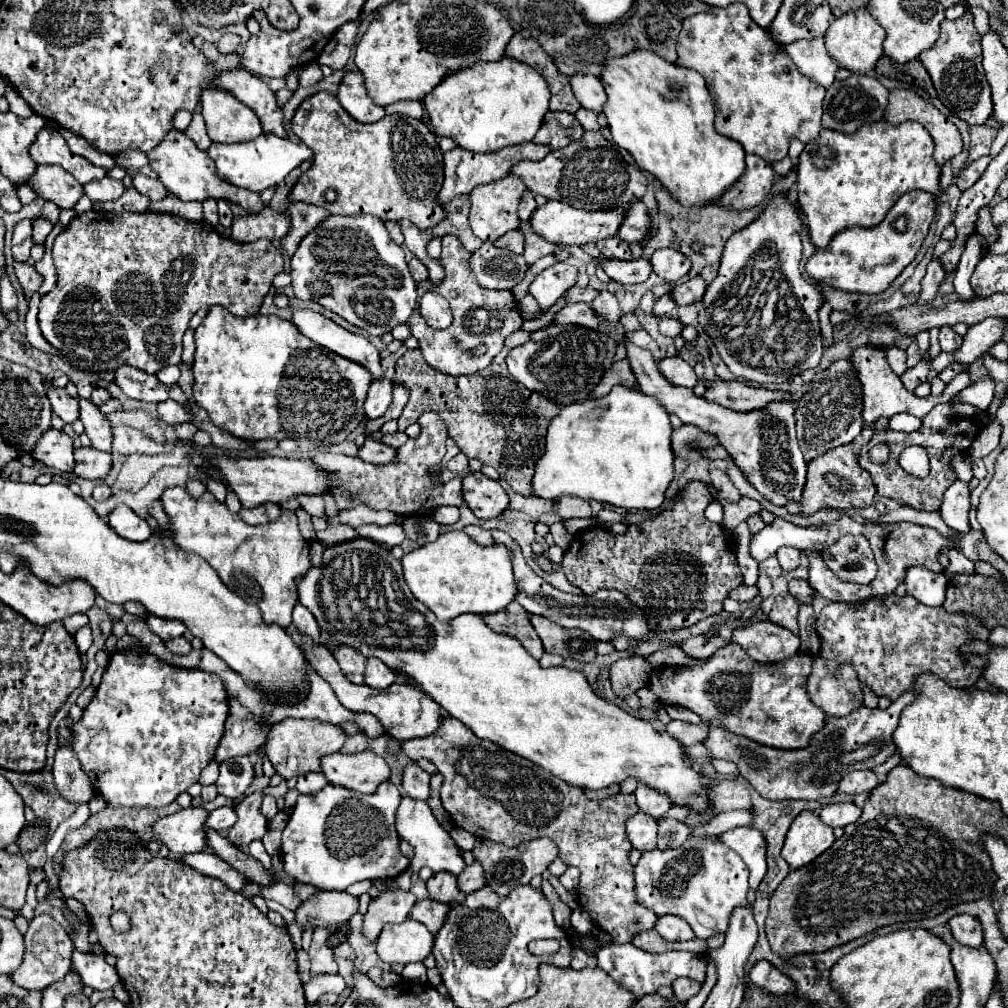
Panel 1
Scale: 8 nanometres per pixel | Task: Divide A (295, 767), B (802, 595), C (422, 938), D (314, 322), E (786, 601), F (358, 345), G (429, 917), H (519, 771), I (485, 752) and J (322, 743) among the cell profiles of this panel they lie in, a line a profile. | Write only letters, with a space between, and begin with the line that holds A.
A J
B
C
D F
E
G
H I

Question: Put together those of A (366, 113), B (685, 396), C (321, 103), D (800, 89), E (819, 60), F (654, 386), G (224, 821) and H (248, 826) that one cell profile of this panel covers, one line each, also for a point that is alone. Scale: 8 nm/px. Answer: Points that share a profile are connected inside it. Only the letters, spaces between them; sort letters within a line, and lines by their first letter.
A
B F
C
D
E
G
H

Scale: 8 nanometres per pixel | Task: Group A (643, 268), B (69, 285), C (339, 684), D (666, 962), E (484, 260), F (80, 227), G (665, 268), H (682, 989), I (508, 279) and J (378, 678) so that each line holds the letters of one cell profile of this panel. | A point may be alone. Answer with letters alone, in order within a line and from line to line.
A
B F
C
D
E I
G
H
J

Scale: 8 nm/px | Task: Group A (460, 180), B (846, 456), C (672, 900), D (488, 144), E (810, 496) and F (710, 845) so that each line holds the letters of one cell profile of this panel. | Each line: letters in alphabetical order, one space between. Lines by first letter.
A
B E
C F
D

